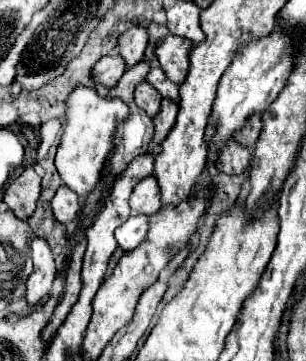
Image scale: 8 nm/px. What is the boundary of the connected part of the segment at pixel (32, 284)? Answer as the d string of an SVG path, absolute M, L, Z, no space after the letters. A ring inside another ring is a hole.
M43 237L31 239L31 251L33 251L35 271L31 273L31 277L27 281L25 297L27 297L27 301L37 303L39 299L43 299L51 291L53 279L57 275L57 267L55 267L53 253L51 253L51 249Z

